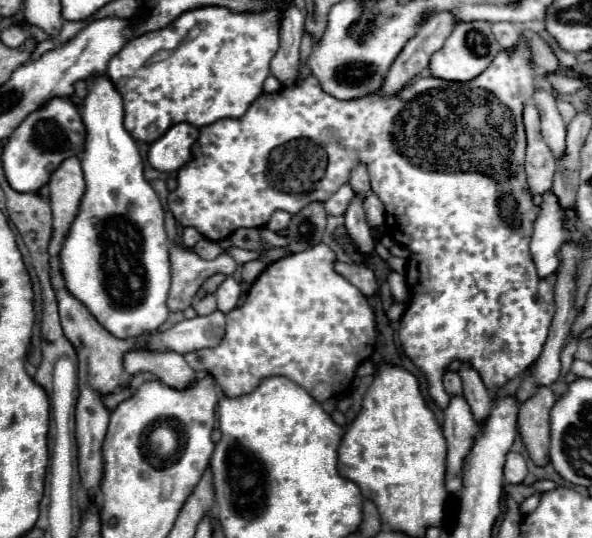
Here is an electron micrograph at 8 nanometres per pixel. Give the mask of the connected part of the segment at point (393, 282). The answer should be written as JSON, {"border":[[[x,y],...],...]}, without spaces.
{"border":[[[391,271],[389,277],[387,277],[387,281],[391,285],[391,291],[393,291],[395,301],[405,301],[405,295],[407,295],[407,283],[405,283],[405,279],[399,273]]]}

